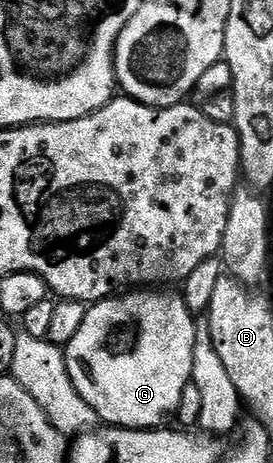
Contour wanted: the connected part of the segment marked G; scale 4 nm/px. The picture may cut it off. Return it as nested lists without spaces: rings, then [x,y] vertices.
[[[128,291],[97,301],[87,310],[78,333],[64,349],[64,362],[80,398],[96,412],[101,422],[121,429],[158,429],[180,412],[184,388],[192,380],[196,321],[179,292]]]

